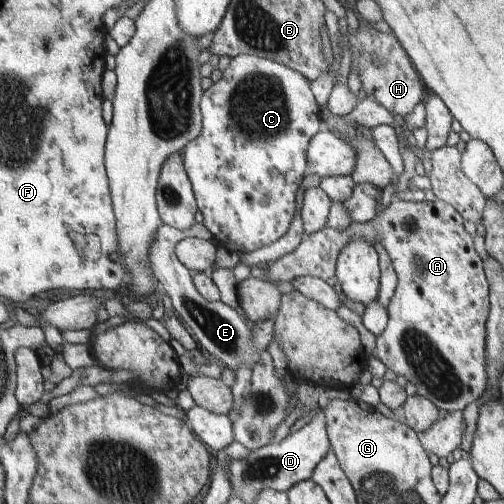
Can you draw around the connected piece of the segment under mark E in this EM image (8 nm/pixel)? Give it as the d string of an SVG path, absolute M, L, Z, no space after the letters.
M164 222L160 229L157 229L156 240L150 248L152 271L159 280L163 291L170 298L179 318L187 326L187 330L211 356L221 363L221 366L235 370L235 372L239 372L243 367L253 370L263 354L263 351L256 351L252 346L253 329L249 328L249 324L243 320L243 316L226 302L207 300L195 284L194 272L181 262L176 253L177 245L189 237L212 240L213 234L203 222L195 222L195 226L189 230L179 230Z

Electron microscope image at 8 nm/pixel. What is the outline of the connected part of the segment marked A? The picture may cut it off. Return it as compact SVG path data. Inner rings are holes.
M392 199L389 205L382 210L382 213L377 215L368 227L363 226L360 222L353 221L345 230L335 230L333 227L325 227L315 234L305 236L301 241L301 244L285 256L282 256L277 261L274 261L267 267L267 276L269 282L277 281L292 281L300 276L313 275L317 278L324 278L329 280L336 276L337 261L340 252L353 240L365 238L372 243L381 243L383 250L386 250L387 256L391 261L392 267L396 274L396 285L394 288L393 296L389 299L386 313L388 316L385 328L383 332L376 337L375 356L377 356L381 362L389 368L391 372L394 372L396 376L403 376L405 380L411 382L416 388L416 394L421 395L423 398L429 399L442 414L461 411L469 402L477 400L479 396L484 392L486 372L483 370L483 340L487 340L487 331L483 328L483 322L487 322L487 283L481 270L481 259L475 252L473 244L471 244L471 236L463 230L461 226L461 216L457 214L457 211L449 206L446 202L436 199L434 202L423 201L421 203L415 203L410 201L400 201L399 199Z

